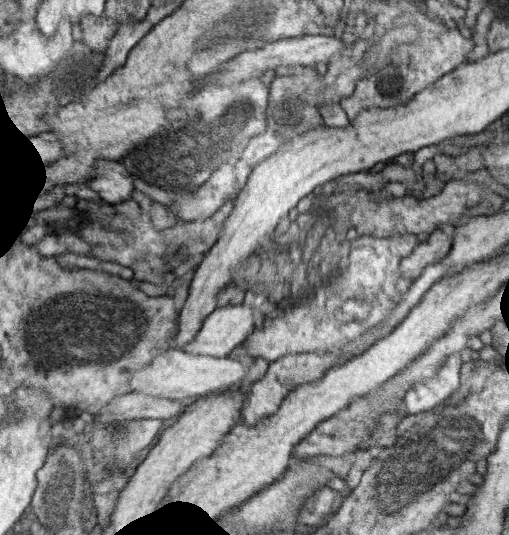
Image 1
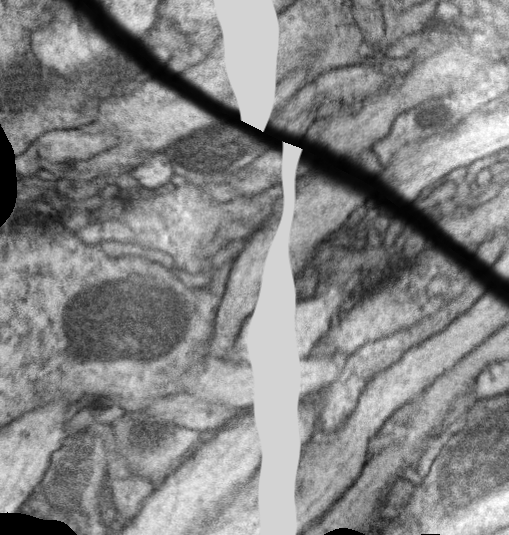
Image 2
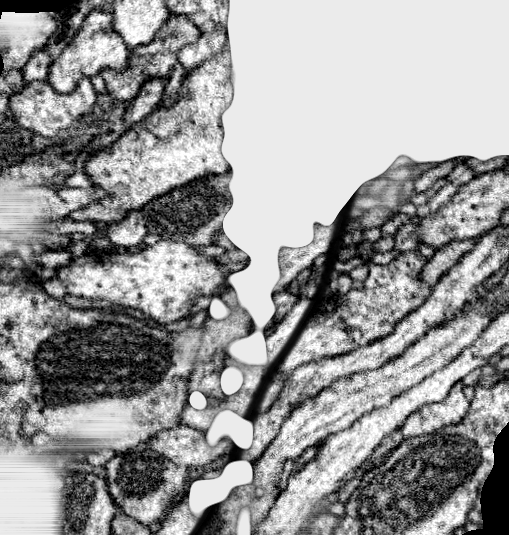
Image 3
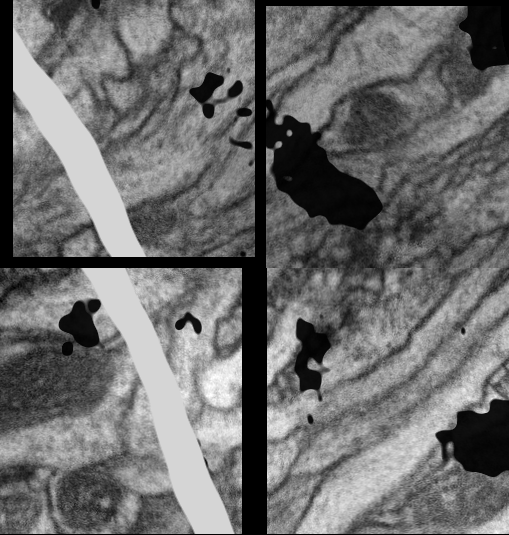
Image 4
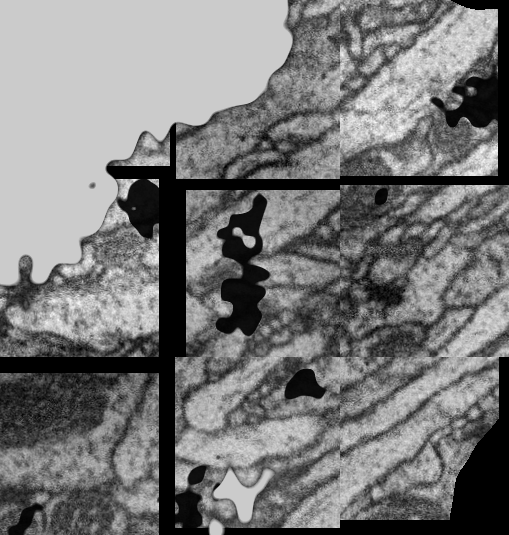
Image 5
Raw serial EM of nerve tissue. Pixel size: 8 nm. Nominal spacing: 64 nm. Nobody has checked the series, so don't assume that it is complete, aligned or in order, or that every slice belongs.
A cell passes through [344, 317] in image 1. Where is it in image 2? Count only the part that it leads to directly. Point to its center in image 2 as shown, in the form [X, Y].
[438, 285]

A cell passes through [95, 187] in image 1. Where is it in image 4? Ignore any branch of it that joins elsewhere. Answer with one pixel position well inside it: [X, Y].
[81, 248]

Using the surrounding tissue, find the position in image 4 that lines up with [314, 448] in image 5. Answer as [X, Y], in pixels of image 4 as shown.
[351, 409]

